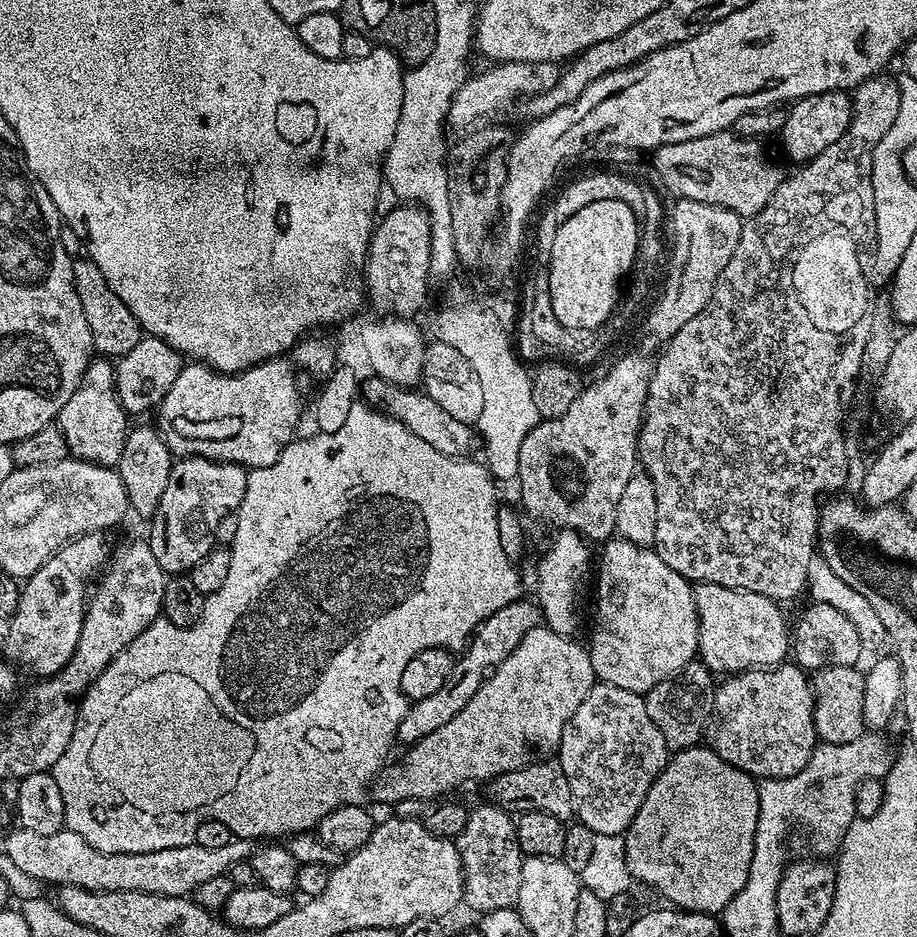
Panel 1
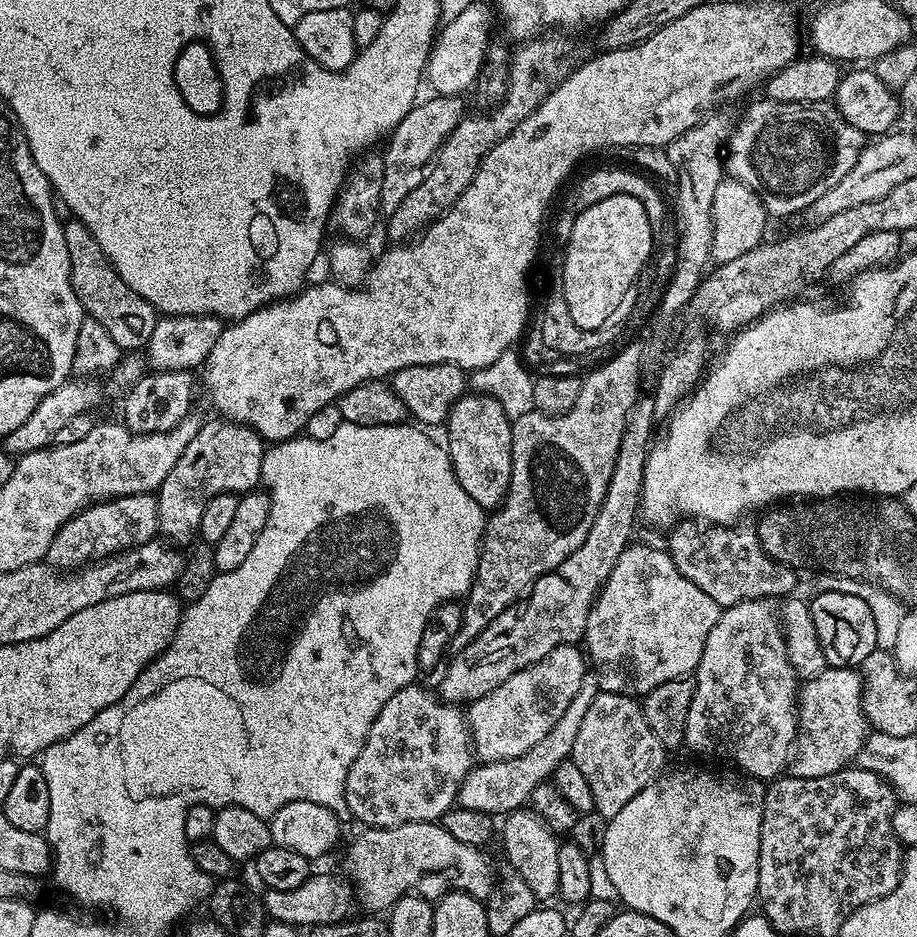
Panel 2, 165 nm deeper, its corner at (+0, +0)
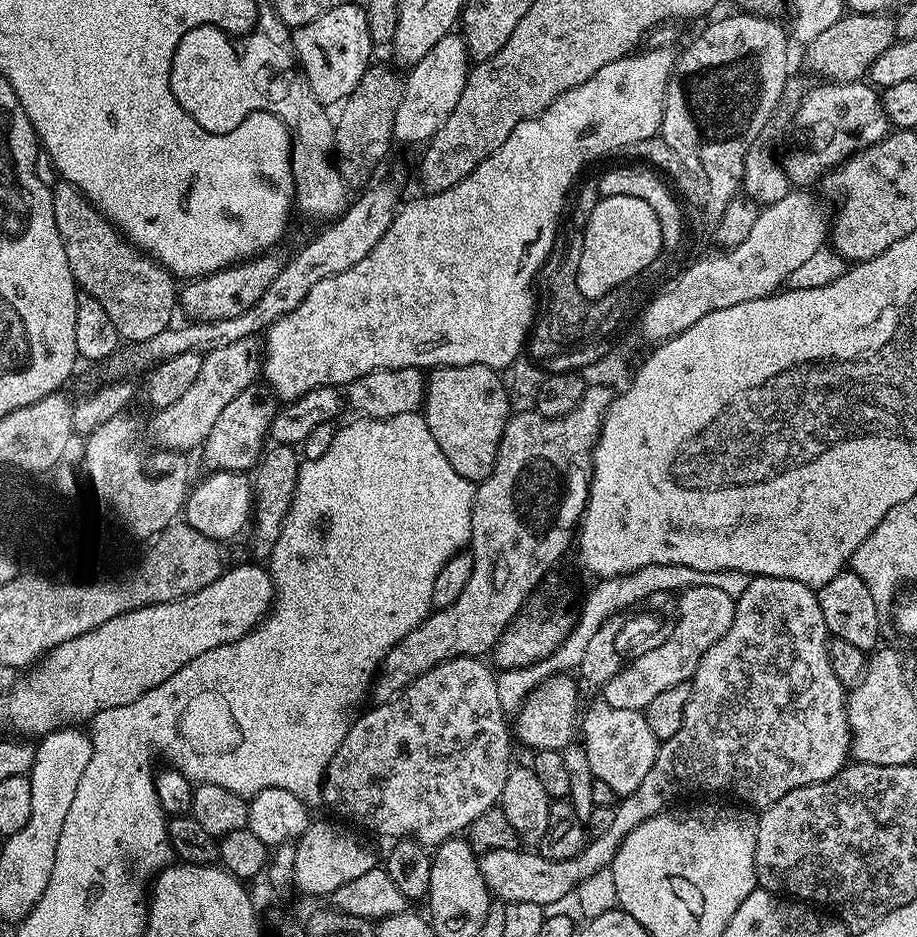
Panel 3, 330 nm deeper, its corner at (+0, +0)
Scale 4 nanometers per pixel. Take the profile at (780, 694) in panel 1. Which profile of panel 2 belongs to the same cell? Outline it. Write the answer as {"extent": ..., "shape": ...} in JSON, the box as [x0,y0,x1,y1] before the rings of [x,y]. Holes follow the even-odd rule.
{"extent":[791,667,870,778],"shape":[[[825,667],[818,676],[805,679],[798,688],[798,731],[791,775],[798,778],[822,778],[840,772],[859,757],[870,735],[860,696],[864,681],[857,669]]]}

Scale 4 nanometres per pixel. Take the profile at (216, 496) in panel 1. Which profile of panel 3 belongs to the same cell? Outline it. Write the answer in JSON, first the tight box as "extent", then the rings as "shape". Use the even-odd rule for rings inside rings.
{"extent":[202,382,278,473],"shape":[[[257,382],[246,386],[246,390],[242,390],[242,394],[238,394],[238,398],[233,398],[227,406],[222,410],[222,414],[218,414],[218,418],[214,422],[214,427],[210,430],[210,434],[204,439],[202,445],[202,453],[204,452],[205,469],[213,472],[242,472],[247,473],[248,468],[255,469],[258,461],[265,451],[266,443],[269,439],[272,423],[278,411],[278,397],[272,388],[266,382]]]}

